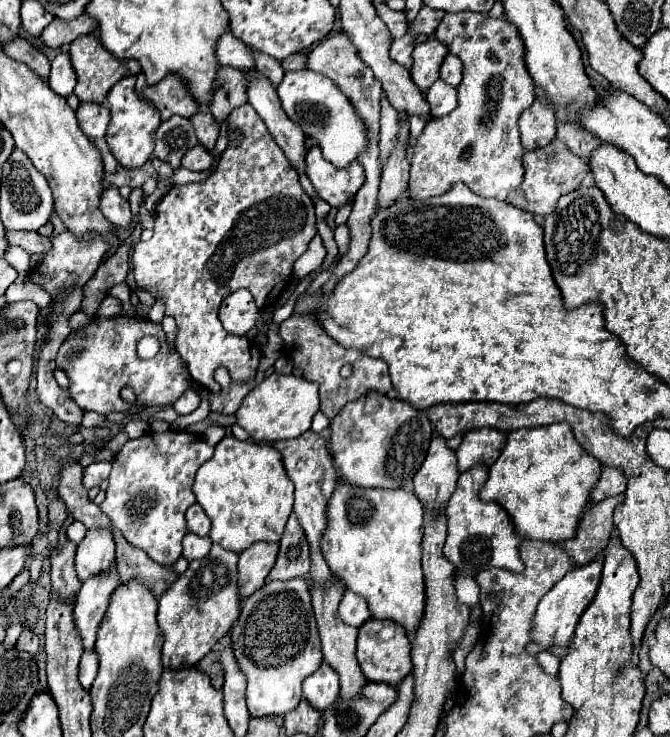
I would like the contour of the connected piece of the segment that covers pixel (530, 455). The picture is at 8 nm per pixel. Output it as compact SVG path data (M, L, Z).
M566 421L530 429L516 429L508 433L508 443L502 455L490 467L488 481L484 483L484 489L480 489L480 499L500 503L512 517L514 529L516 533L520 533L522 539L568 541L572 539L572 535L576 535L576 527L582 519L586 503L590 501L592 487L600 479L600 469L602 469L600 461L580 447Z

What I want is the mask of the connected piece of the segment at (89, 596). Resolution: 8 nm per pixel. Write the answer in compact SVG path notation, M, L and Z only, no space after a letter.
M116 563L112 565L112 571L108 571L108 575L92 575L92 579L86 579L82 583L82 589L76 597L74 619L84 649L94 649L98 625L108 609L110 595L118 587L118 583L120 581L118 581Z

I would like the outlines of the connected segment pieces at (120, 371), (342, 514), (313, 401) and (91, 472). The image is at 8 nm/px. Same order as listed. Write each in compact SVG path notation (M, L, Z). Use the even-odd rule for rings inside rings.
M114 317L114 319L94 319L88 323L78 335L70 335L56 357L58 369L66 371L70 379L70 397L76 401L78 407L84 411L96 411L96 413L136 413L136 407L158 407L158 405L172 405L192 383L186 363L180 359L176 351L172 351L166 343L162 327L154 325L152 321L144 319L138 321L134 317ZM144 335L154 335L160 339L160 351L158 357L152 359L140 359L136 355L136 345ZM84 349L84 361L70 361L70 355L74 351ZM124 387L132 387L136 393L134 403L126 403L120 399L120 391Z
M338 481L326 505L326 531L320 547L346 587L368 601L376 619L392 619L412 635L424 615L424 577L420 567L424 507L412 491L362 489Z
M272 373L242 399L236 411L236 423L244 427L254 441L296 439L310 429L312 417L318 411L320 411L320 401L316 383L296 375Z
M90 463L88 467L84 467L84 487L92 489L98 487L104 479L108 479L110 475L110 463Z

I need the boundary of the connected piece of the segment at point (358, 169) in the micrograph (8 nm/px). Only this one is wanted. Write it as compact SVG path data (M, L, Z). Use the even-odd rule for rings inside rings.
M320 147L308 151L306 167L308 179L316 187L320 199L336 209L352 203L356 191L364 185L364 169L360 163L352 163L348 169L336 169L322 157Z

